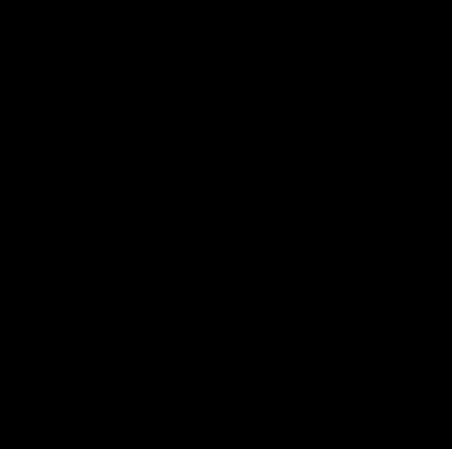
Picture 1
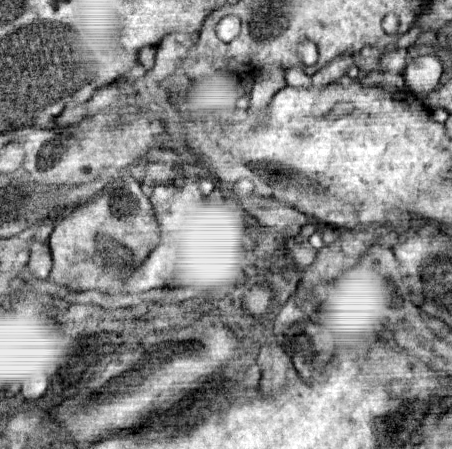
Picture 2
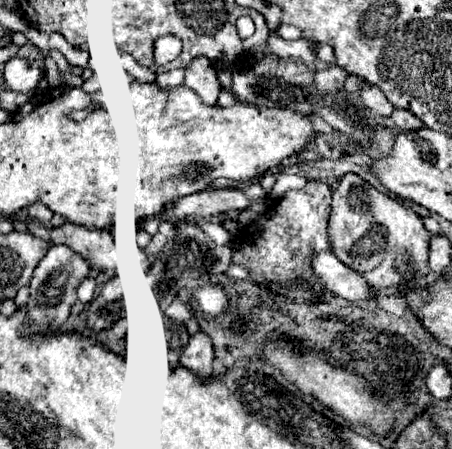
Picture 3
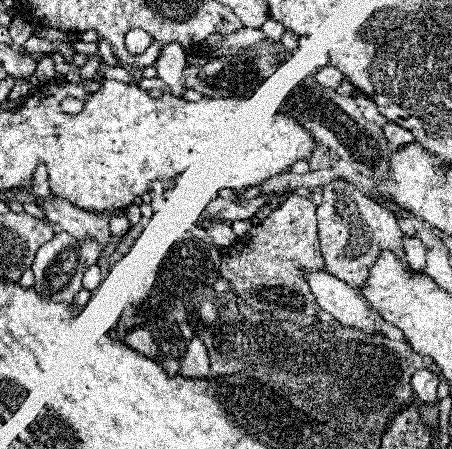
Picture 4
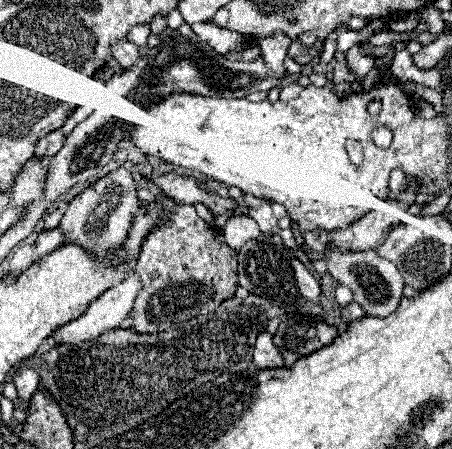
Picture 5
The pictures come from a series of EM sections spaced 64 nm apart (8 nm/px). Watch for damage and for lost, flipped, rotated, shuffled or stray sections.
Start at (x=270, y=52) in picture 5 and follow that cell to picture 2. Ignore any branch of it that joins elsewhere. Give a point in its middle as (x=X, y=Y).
(x=270, y=79)

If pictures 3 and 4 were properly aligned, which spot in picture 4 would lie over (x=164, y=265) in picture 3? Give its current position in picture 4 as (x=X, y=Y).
(x=162, y=274)

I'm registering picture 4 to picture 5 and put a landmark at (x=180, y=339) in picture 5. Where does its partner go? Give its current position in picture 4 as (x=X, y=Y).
(x=276, y=336)

